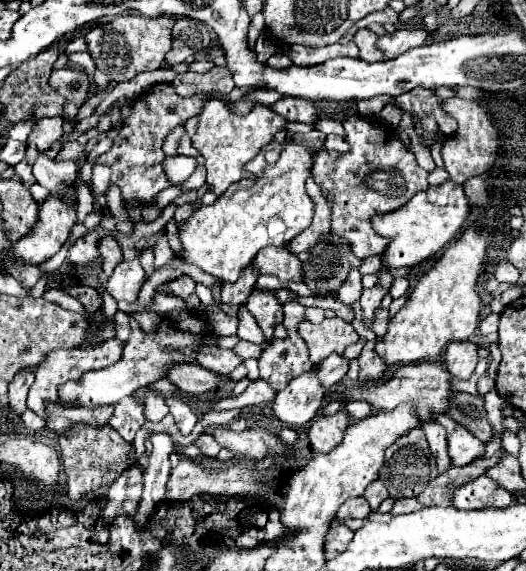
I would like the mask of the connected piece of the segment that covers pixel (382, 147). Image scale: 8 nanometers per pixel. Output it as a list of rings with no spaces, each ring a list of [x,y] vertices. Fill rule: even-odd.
[[[350,116],[344,122],[346,140],[350,144],[348,154],[340,154],[336,160],[330,152],[322,150],[314,156],[314,180],[330,198],[332,206],[332,232],[350,240],[350,250],[358,258],[380,256],[384,252],[384,238],[372,228],[372,216],[398,210],[416,192],[428,188],[428,174],[416,164],[416,158],[398,140],[396,132],[386,124],[368,122],[360,116]]]

